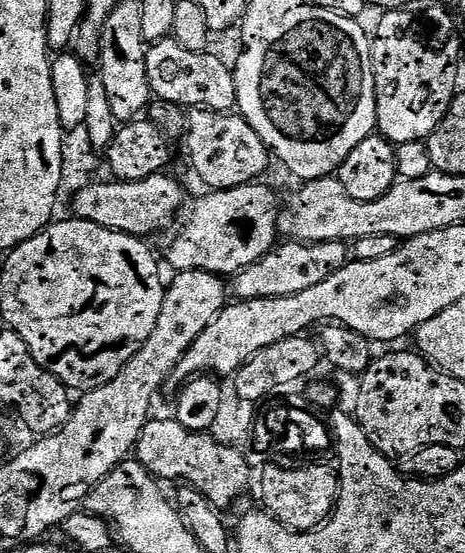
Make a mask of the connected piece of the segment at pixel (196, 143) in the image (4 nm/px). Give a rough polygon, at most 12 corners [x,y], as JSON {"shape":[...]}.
{"shape":[[188,113],[189,160],[213,190],[262,179],[271,153],[245,117]]}

